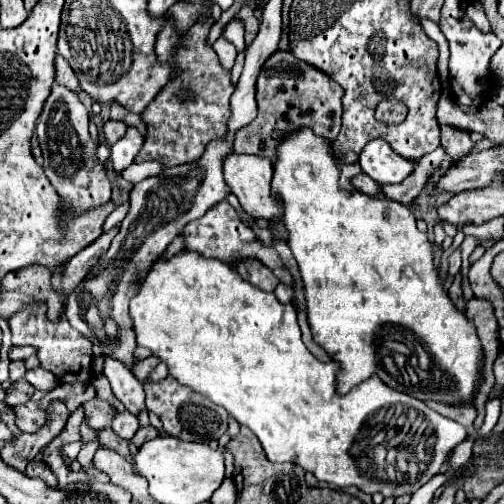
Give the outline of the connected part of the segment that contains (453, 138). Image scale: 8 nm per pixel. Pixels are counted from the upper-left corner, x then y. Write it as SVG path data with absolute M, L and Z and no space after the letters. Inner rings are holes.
M442 125L440 135L442 135L442 145L444 145L450 161L462 159L474 147L474 143L468 137L468 131L464 131L464 129L458 129L452 125Z

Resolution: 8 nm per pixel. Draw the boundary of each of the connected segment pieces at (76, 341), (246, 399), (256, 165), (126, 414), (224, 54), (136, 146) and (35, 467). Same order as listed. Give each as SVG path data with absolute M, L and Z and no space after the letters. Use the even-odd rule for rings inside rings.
M30 305L28 309L20 311L16 317L8 319L12 329L12 343L14 345L32 345L38 349L40 365L52 371L62 383L88 383L92 377L92 343L86 337L80 337L76 329L72 329L62 315L58 323L50 323L46 319L46 305Z
M182 251L170 259L160 255L150 265L146 275L136 275L136 285L138 293L130 301L130 319L132 331L136 333L136 345L150 349L154 357L166 363L170 375L180 385L204 393L204 397L224 407L240 425L248 427L262 443L268 459L274 463L288 461L300 465L304 471L312 471L318 481L336 485L340 489L356 485L370 495L380 491L384 497L398 497L416 491L430 477L440 473L446 455L468 437L460 423L442 417L422 401L384 385L380 377L370 377L368 381L356 385L350 393L340 395L336 391L340 365L322 363L306 349L300 337L294 307L290 303L280 303L274 293L248 285L248 281L244 281L232 265L224 265L220 259L206 259L196 251ZM410 409L422 415L428 425L434 425L434 445L424 453L426 471L418 473L416 477L388 477L382 473L384 459L380 459L376 453L376 431L388 427L388 423L382 423L388 411Z
M230 153L224 157L224 181L228 183L230 191L238 197L240 205L244 207L244 211L252 217L264 217L264 219L274 219L276 227L272 229L276 235L288 239L288 233L284 233L284 225L282 225L282 217L280 217L280 209L276 209L276 205L272 205L272 193L270 193L270 181L272 181L272 161L264 159L264 157L252 157L252 155L236 155Z
M122 411L118 413L118 417L112 421L112 429L116 431L116 435L124 437L124 439L132 439L134 433L138 431L138 417L132 415L130 411Z
M218 37L212 47L214 47L214 51L218 53L222 67L224 67L224 69L232 69L234 59L236 59L236 47L234 47L230 41L226 41L224 37Z
M126 127L124 137L120 137L112 147L112 163L114 163L114 171L120 173L122 169L126 169L128 165L132 165L134 157L138 155L138 151L144 145L144 137L136 127Z
M30 461L28 467L26 467L26 475L28 477L40 477L50 487L56 487L58 485L56 475L52 473L52 469L48 469L48 465L44 461Z

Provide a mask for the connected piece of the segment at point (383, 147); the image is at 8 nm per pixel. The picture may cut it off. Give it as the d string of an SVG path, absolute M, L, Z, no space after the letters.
M376 137L366 143L358 163L362 171L370 175L374 181L380 181L380 185L400 183L414 169L414 161L408 161L398 153L394 153L388 141L384 141L382 137Z

